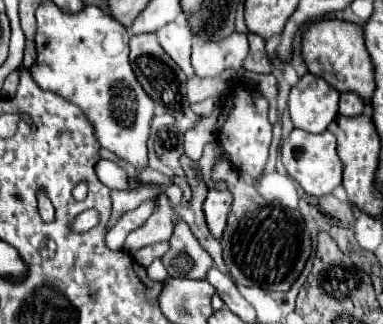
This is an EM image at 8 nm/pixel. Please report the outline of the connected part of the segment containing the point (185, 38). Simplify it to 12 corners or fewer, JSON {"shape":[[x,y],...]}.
{"shape":[[168,23],[156,31],[164,51],[188,79],[196,77],[186,25]]}

